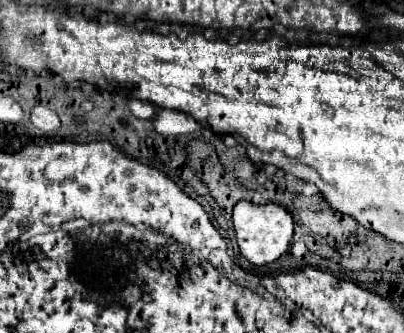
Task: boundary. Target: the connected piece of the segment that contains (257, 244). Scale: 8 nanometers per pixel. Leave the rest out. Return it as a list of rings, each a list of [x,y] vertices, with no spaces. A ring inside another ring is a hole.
[[[239,201],[233,209],[233,227],[235,227],[235,237],[239,243],[241,255],[257,267],[277,261],[287,251],[293,235],[291,215],[281,205],[275,205],[275,203],[255,205],[249,201]]]

